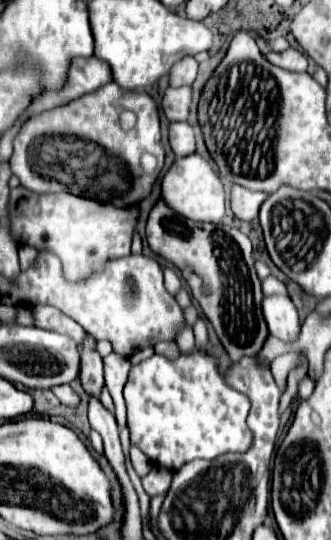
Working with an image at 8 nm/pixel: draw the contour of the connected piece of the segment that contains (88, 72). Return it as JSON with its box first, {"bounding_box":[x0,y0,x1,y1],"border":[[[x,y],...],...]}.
{"bounding_box":[19,57,111,123],"border":[[[77,57],[69,63],[67,81],[57,91],[45,91],[41,97],[35,99],[35,103],[29,107],[27,113],[19,117],[19,123],[25,123],[29,117],[49,111],[53,107],[65,105],[69,101],[75,101],[77,97],[97,91],[99,87],[107,85],[111,81],[109,65],[97,57]]]}

